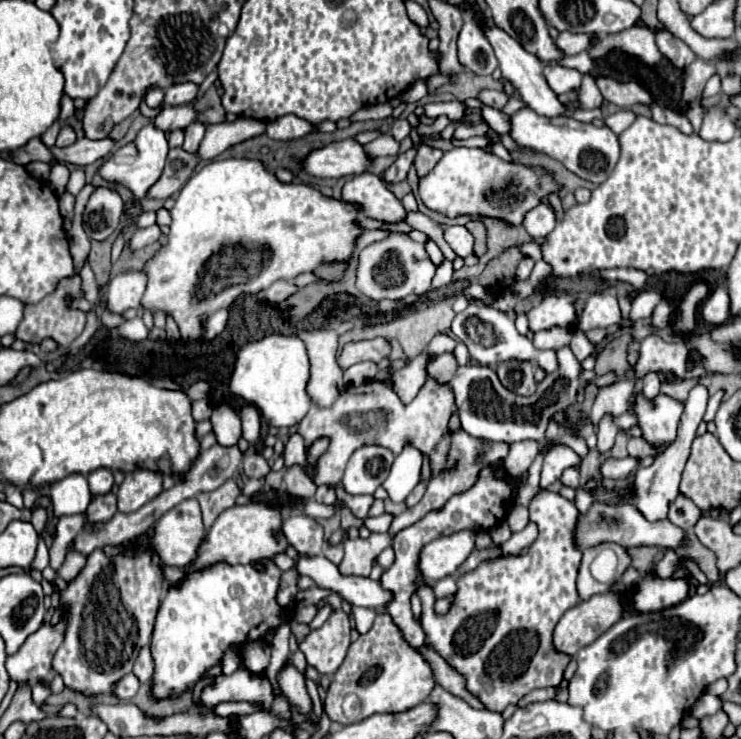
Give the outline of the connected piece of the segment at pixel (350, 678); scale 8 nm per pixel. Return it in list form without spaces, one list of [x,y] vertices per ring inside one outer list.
[[[384,610],[378,612],[372,628],[360,634],[350,646],[344,662],[334,672],[330,688],[326,692],[326,714],[340,722],[360,722],[378,712],[402,712],[424,700],[434,690],[436,680],[428,660],[406,642],[402,630],[392,616]]]

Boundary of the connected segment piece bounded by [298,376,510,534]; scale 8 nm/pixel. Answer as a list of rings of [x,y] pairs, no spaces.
[[[434,376],[426,378],[418,396],[410,404],[404,404],[388,382],[372,380],[358,388],[352,386],[344,388],[338,400],[330,408],[312,406],[312,410],[298,424],[298,432],[304,436],[306,446],[310,446],[310,442],[314,442],[314,438],[320,436],[328,436],[332,440],[330,450],[318,460],[318,474],[314,480],[316,486],[320,484],[338,486],[348,458],[352,456],[354,450],[366,444],[386,446],[394,454],[398,454],[398,450],[402,450],[404,444],[412,444],[430,458],[430,480],[426,484],[426,492],[416,506],[408,508],[404,514],[398,514],[394,518],[390,526],[390,534],[396,534],[422,520],[428,512],[442,510],[452,496],[468,492],[478,482],[478,474],[486,466],[492,466],[498,460],[506,460],[508,456],[510,444],[506,442],[490,442],[490,440],[474,438],[462,428],[450,430],[448,422],[456,412],[458,408],[452,388],[448,384],[440,384]]]

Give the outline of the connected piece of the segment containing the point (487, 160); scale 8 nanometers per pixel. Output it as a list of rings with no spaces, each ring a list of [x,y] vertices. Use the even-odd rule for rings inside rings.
[[[454,148],[444,152],[440,162],[422,178],[418,178],[420,200],[434,212],[444,216],[496,216],[510,224],[520,224],[524,214],[534,208],[548,192],[558,186],[546,170],[528,168],[516,162],[504,162],[482,148]]]

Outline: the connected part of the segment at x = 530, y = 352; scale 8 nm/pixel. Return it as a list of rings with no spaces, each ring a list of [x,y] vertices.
[[[470,304],[464,312],[456,314],[456,318],[452,322],[452,334],[468,346],[470,356],[474,360],[478,360],[478,364],[482,364],[482,366],[502,364],[506,360],[520,360],[520,362],[532,362],[536,368],[542,368],[546,374],[554,374],[558,370],[556,352],[554,350],[538,350],[528,336],[522,336],[516,330],[514,320],[500,310],[478,308],[478,306]]]

